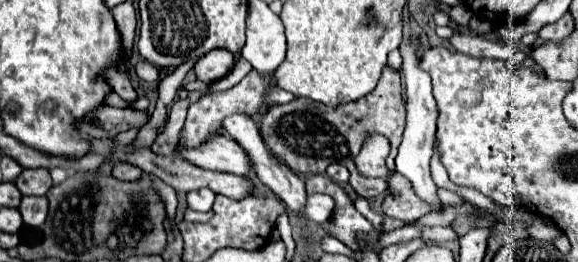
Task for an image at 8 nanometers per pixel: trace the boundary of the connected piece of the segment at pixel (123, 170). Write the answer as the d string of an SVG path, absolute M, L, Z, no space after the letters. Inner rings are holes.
M115 163L113 167L113 177L121 181L137 181L143 175L143 169L131 165L131 163Z

